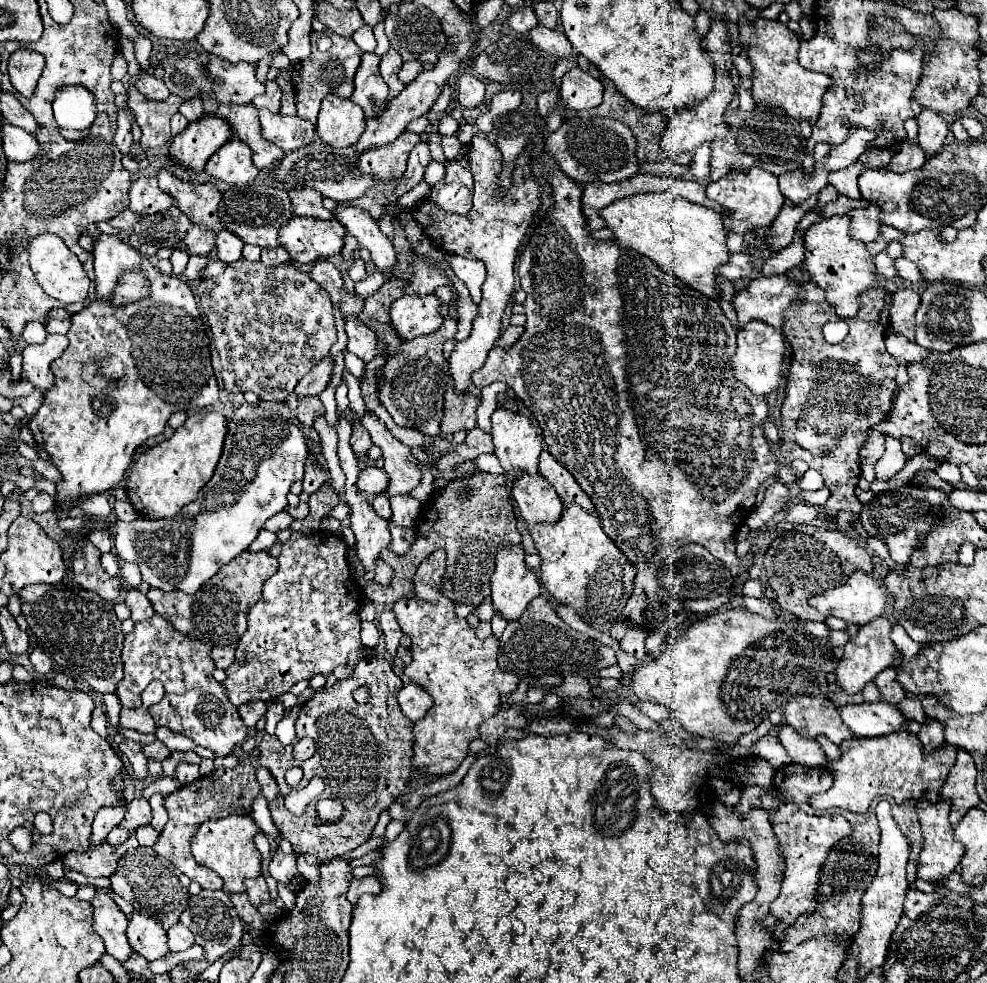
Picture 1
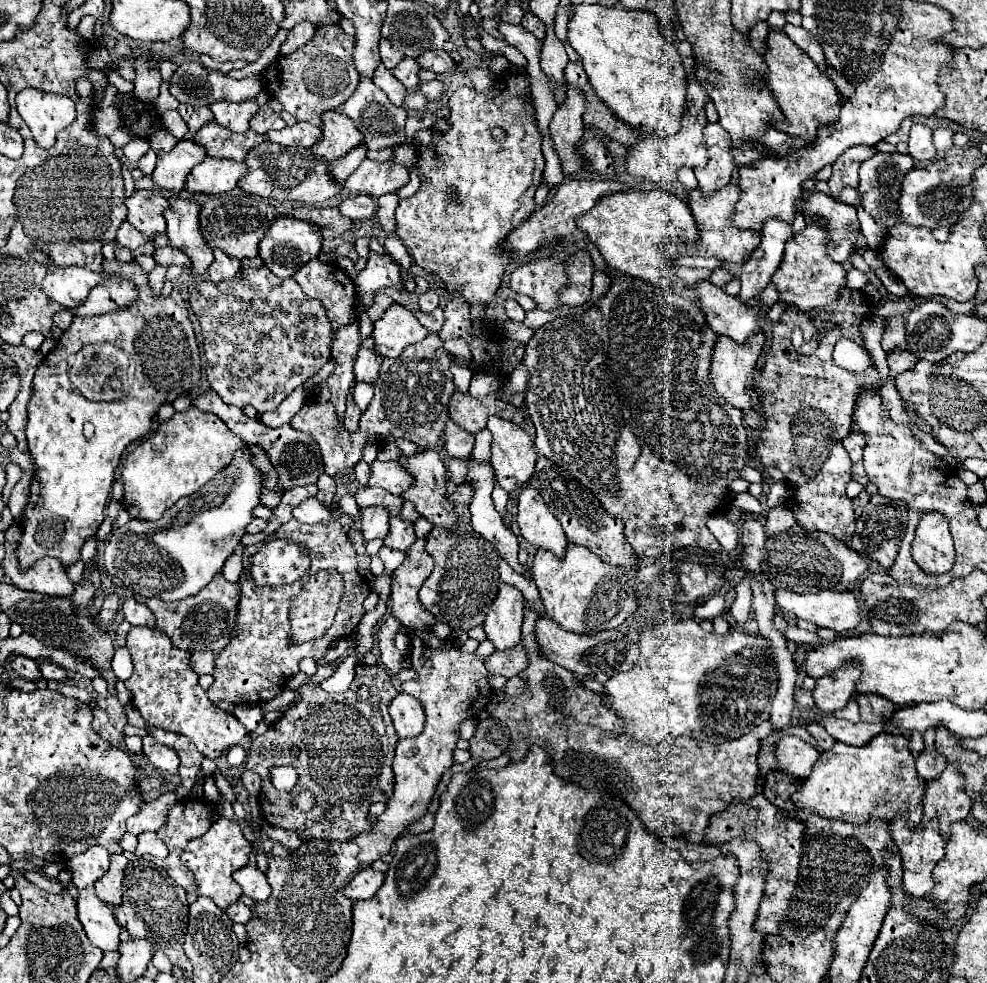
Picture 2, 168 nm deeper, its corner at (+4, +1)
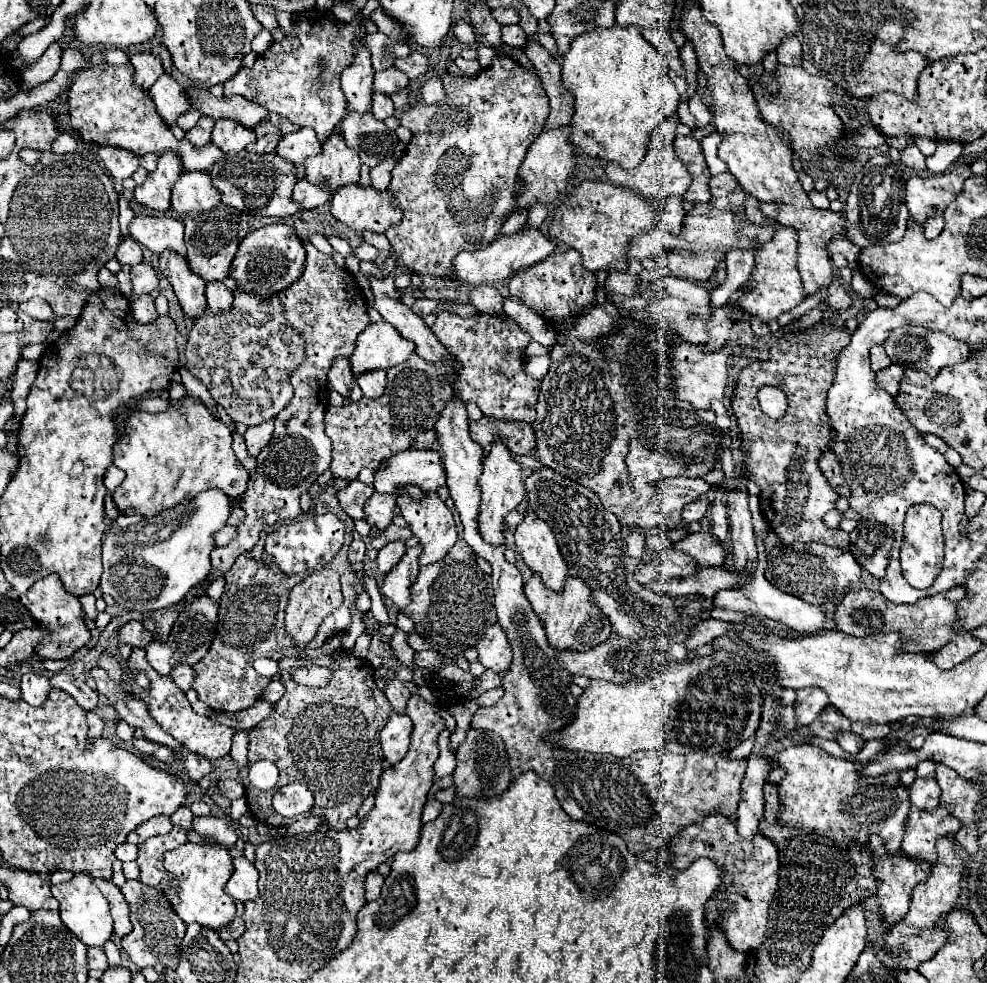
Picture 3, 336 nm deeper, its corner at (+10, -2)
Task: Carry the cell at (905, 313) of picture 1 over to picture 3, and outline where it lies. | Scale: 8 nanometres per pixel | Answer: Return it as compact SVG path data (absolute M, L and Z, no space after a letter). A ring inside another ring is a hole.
M877 344L877 346L871 348L869 358L871 358L871 368L873 368L873 372L877 372L877 370L887 368L887 366L893 364L893 360L887 356L887 352L885 352L885 348L883 348L881 344Z

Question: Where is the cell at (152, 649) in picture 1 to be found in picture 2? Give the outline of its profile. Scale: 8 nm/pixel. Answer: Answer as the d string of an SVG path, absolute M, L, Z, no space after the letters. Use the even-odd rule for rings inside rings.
M133 627L127 635L127 649L131 651L135 669L133 669L133 675L125 681L125 685L133 695L133 705L139 709L141 717L149 725L155 725L155 727L161 727L165 731L173 731L173 733L181 733L181 735L189 737L197 745L197 749L209 759L221 757L223 753L227 753L229 747L237 745L247 735L247 729L233 715L221 711L219 707L215 707L209 701L207 691L197 681L199 675L189 667L189 653L171 647L171 641L167 635L163 635L155 627Z

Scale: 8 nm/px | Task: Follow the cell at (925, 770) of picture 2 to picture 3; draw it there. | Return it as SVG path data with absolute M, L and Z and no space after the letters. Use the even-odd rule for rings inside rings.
M915 778L915 782L909 788L911 804L923 810L933 810L939 804L939 784L933 778Z

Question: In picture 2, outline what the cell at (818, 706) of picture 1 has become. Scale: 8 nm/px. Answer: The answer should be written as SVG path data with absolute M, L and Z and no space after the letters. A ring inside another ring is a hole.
M823 715L821 725L827 729L831 737L835 737L841 743L853 745L853 747L867 745L867 741L871 741L875 735L883 731L881 723L865 723L865 721L851 723L847 719L835 719L831 715Z

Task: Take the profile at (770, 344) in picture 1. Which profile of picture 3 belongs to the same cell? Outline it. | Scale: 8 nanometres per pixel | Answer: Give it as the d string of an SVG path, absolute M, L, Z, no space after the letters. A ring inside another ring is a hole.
M681 342L679 346L673 346L673 352L665 354L671 360L673 372L669 372L675 388L677 388L677 398L679 400L689 400L695 408L711 408L711 400L723 400L727 382L729 382L729 370L733 358L741 356L745 352L745 346L741 344L727 344L715 352L705 352L697 344Z

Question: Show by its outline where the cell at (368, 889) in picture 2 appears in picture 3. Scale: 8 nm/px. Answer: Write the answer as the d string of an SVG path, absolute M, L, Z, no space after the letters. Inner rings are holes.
M369 872L365 876L365 898L367 900L377 900L379 892L381 892L381 884L383 884L383 876L377 872Z

